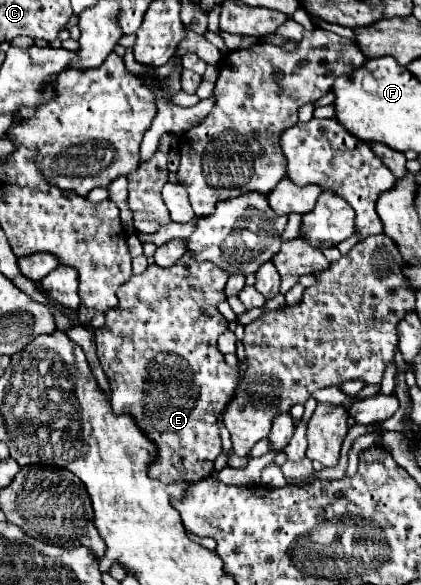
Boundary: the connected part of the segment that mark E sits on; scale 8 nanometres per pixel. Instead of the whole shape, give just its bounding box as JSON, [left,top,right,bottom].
[94,253,238,483]

